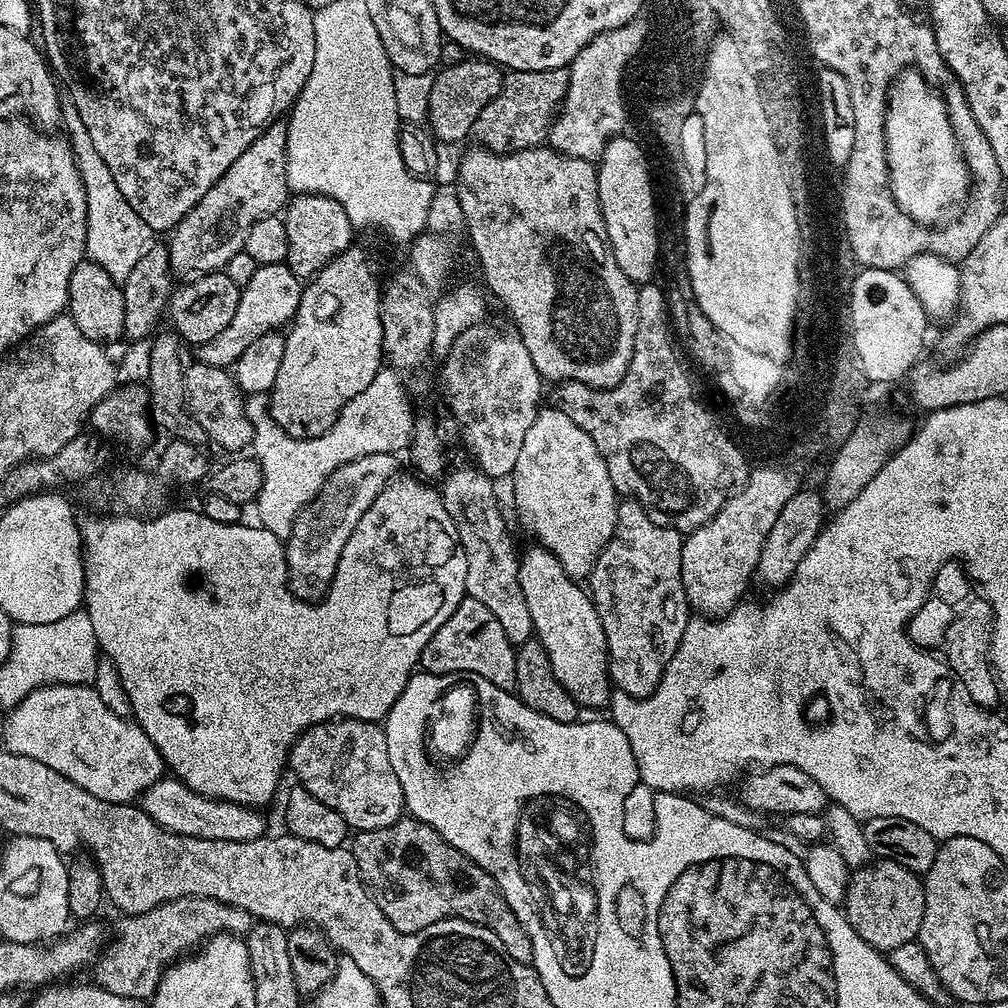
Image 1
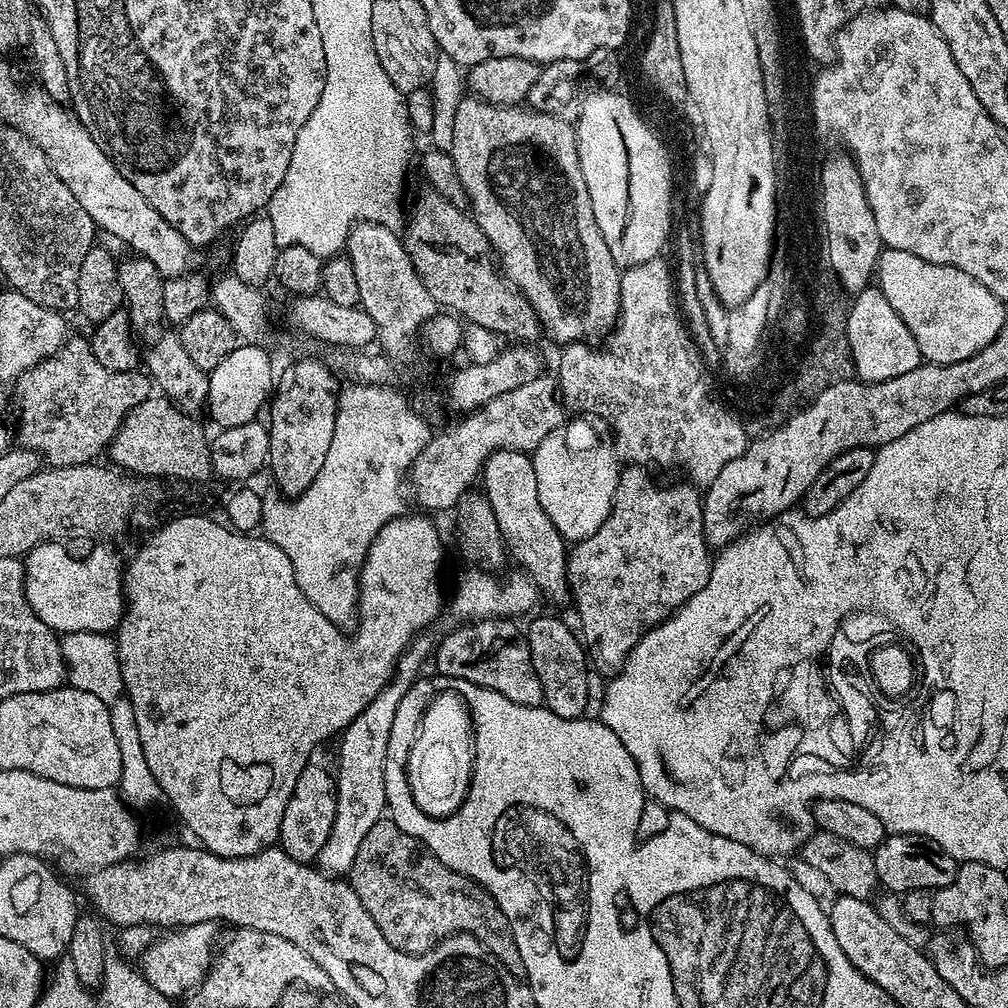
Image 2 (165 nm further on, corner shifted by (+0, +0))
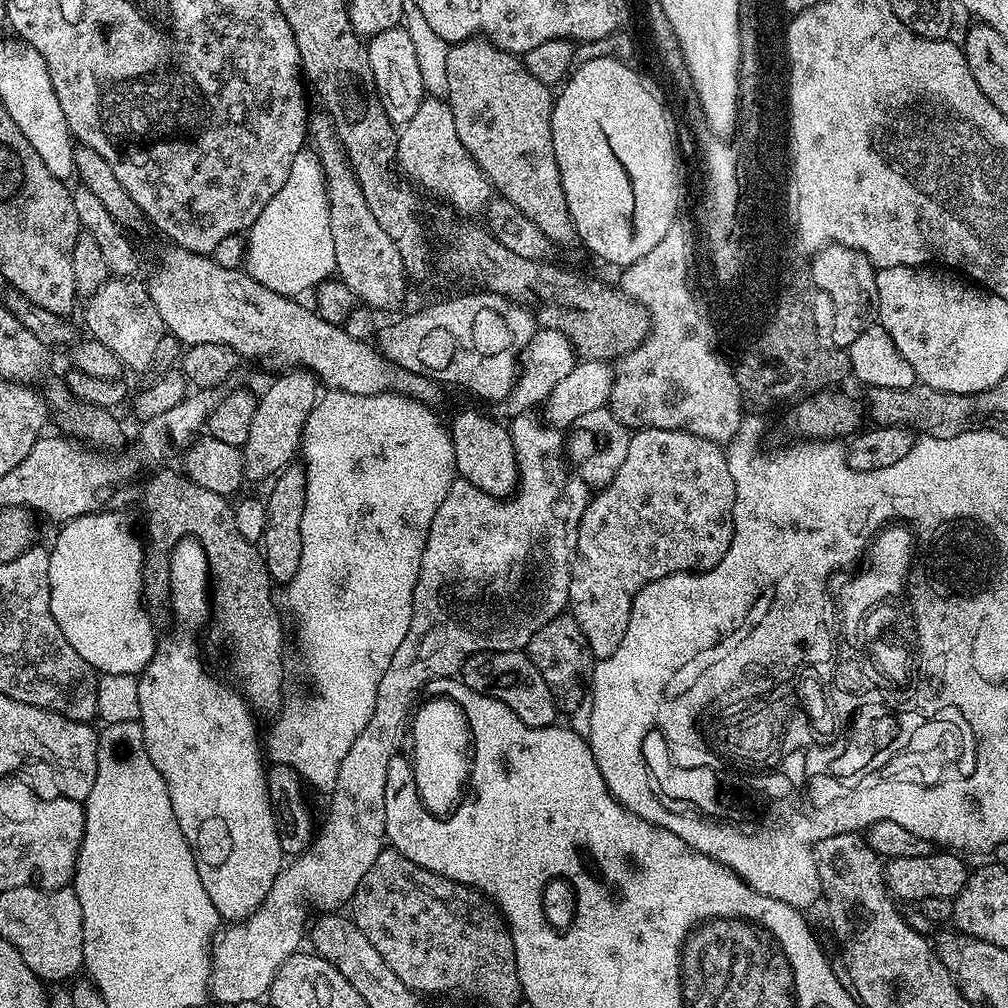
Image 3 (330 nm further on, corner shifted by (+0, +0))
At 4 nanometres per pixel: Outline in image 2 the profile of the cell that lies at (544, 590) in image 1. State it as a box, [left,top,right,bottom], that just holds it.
[482,450,569,600]

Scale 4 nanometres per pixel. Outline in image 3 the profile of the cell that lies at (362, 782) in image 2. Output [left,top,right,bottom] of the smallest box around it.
[210,412,590,1004]

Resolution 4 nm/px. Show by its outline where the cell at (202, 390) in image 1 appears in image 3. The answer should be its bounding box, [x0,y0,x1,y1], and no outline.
[84,278,166,374]

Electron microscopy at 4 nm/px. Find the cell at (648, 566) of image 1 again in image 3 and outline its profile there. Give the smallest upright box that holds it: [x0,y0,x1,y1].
[567,428,734,661]

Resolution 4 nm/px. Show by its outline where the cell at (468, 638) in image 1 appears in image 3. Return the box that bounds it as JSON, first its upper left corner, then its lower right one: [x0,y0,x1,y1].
[462,651,558,728]

